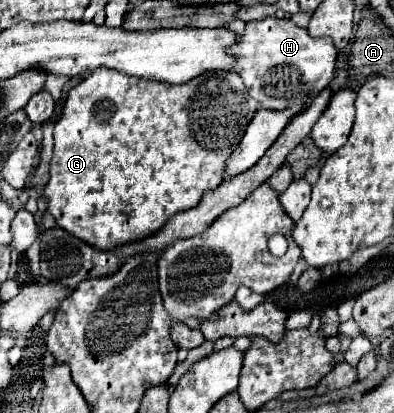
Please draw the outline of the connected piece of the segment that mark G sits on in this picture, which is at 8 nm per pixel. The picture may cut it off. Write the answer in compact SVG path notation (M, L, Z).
M97 69L69 91L65 109L63 109L63 117L55 125L55 131L53 131L55 151L53 151L53 159L49 165L49 181L43 187L43 195L47 199L47 213L51 213L55 217L57 227L79 237L81 241L89 243L95 249L115 251L119 247L147 239L153 233L157 233L167 223L169 217L173 217L179 211L187 211L187 209L195 207L205 191L211 191L221 185L225 161L231 155L231 151L239 145L239 141L245 133L245 127L249 125L251 117L257 111L259 111L259 103L247 95L245 85L235 71L207 71L183 85L165 85L165 83L151 81L151 79L123 75L115 69Z

